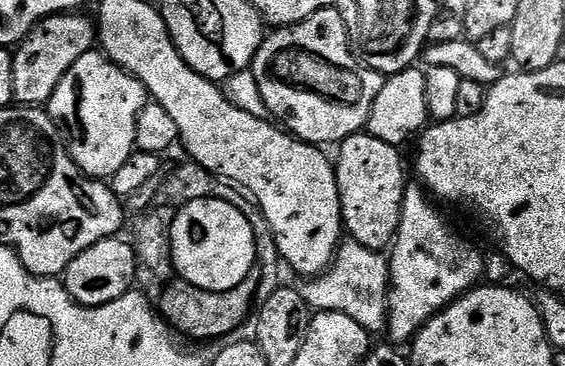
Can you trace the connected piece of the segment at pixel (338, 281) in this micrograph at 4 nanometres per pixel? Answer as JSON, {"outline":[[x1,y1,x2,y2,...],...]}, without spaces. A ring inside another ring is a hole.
{"outline":[[343,242,334,253,330,267,320,276,301,281,304,302,314,312,348,314,371,334,386,332,386,299,390,293,390,261,382,252,373,252,353,242]]}

